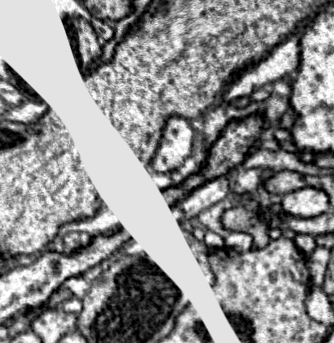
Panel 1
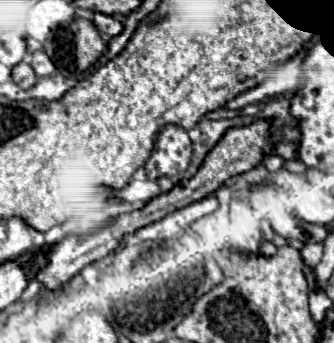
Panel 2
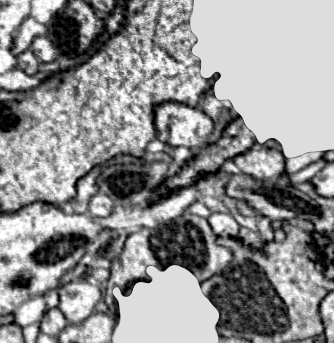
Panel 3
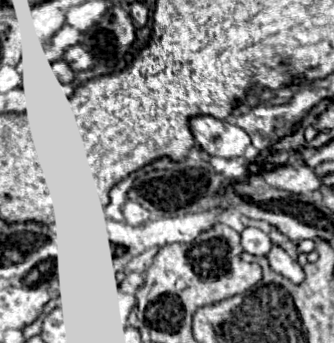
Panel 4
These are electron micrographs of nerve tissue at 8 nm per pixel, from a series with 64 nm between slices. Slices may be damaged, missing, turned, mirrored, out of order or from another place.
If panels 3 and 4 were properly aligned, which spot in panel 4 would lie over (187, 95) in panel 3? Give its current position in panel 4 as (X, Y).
(223, 114)

